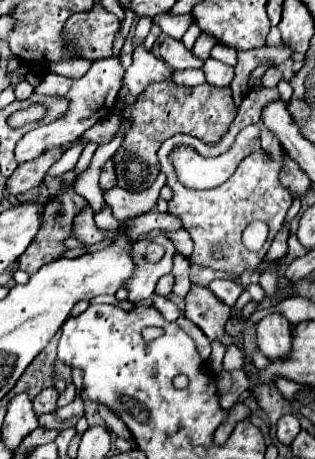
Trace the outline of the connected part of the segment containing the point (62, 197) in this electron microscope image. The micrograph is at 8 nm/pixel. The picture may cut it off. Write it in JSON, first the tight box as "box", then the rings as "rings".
{"box":[16,180,88,276],"rings":[[[64,180],[60,182],[60,192],[56,196],[52,196],[46,204],[44,204],[44,210],[42,210],[42,226],[40,226],[40,232],[36,234],[36,238],[32,240],[32,244],[28,246],[28,250],[16,260],[18,262],[18,270],[24,270],[28,272],[30,276],[34,272],[38,272],[44,264],[52,262],[52,260],[58,260],[64,252],[66,252],[66,246],[64,246],[64,240],[72,236],[72,224],[74,224],[74,218],[78,212],[82,212],[88,202],[76,194],[74,190],[74,184],[66,184]]]}

